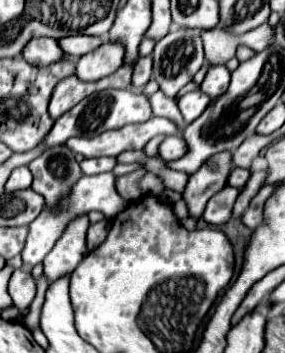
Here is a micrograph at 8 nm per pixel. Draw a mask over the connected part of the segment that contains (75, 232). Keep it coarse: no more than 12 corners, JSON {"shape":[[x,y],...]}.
{"shape":[[79,214],[45,256],[45,276],[69,276],[87,254],[87,214]]}

